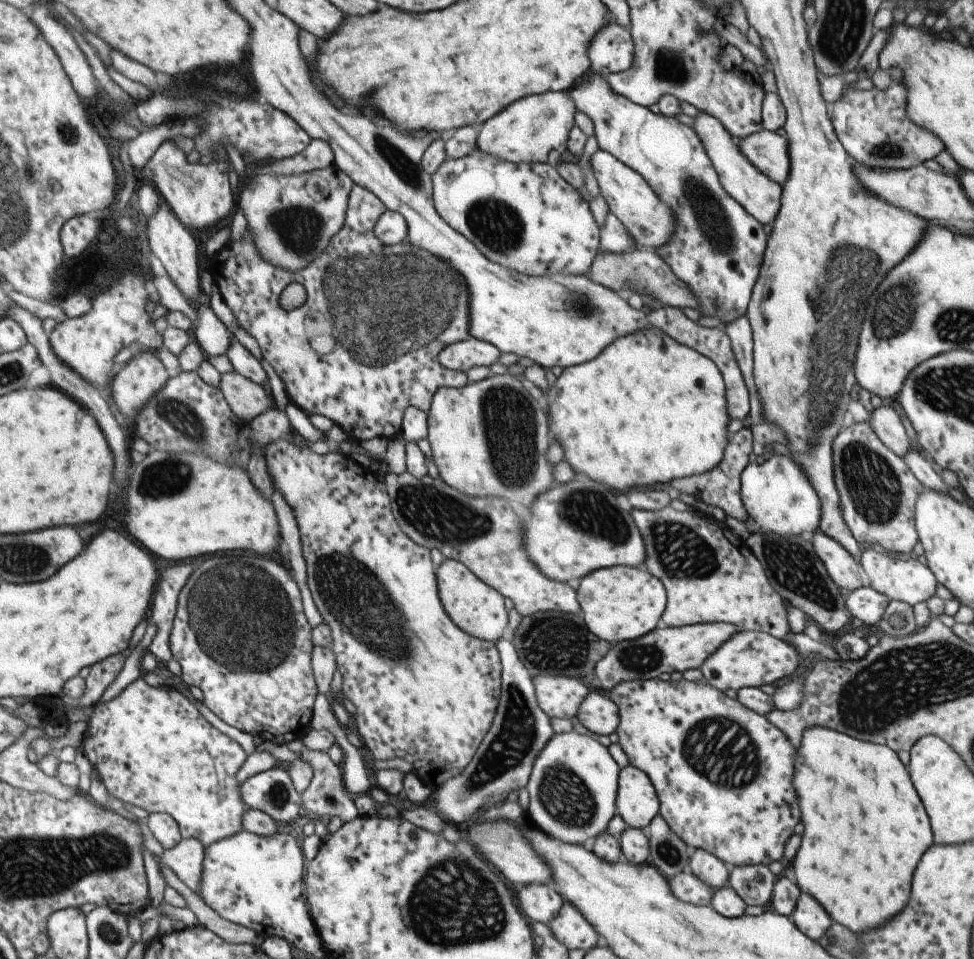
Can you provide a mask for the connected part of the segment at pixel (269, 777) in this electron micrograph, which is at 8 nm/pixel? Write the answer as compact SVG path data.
M281 768L258 772L240 782L238 788L245 808L260 810L275 822L291 824L301 807L300 794Z

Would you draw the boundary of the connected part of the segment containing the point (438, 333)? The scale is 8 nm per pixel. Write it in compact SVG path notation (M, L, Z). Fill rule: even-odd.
M352 183L346 200L344 221L341 228L338 228L338 231L327 241L327 246L323 249L323 252L313 260L310 260L309 264L306 264L306 267L297 269L296 271L290 271L278 267L277 265L266 263L266 260L260 255L258 248L254 245L253 233L249 228L245 229L239 239L227 241L218 252L211 256L207 267L223 302L229 307L233 316L237 319L239 326L244 328L255 338L262 358L267 361L267 364L273 368L275 374L281 379L289 402L299 407L303 412L307 411L311 414L320 414L325 416L325 418L329 418L333 424L339 425L347 436L352 437L355 441L369 440L377 436L387 439L397 436L405 408L415 407L426 413L436 388L461 388L469 382L466 373L452 371L442 367L437 360L437 355L442 351L442 348L469 337L469 291L465 290L465 284L461 284L459 272L453 270L447 262L443 262L442 258L433 256L425 249L414 247L406 241L394 245L381 244L381 241L374 235L372 230L374 229L374 224L377 222L379 215L385 210L385 205L383 205L375 195L372 195L368 190L361 188L359 185ZM291 283L297 283L303 286L306 297L301 306L286 311L279 306L278 294L281 294L283 288ZM327 304L331 304L331 314L321 314L321 318L325 318L327 322L331 322L335 344L333 344L333 350L331 350L327 356L319 356L319 354L315 354L315 352L311 350L311 346L309 346L309 342L307 342L307 338L305 338L305 334L303 334L303 318L305 318L311 310L325 310L325 312L327 312Z

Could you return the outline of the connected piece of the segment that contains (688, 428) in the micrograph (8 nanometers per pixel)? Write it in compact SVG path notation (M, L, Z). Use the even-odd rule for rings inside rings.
M642 329L641 331L634 332L633 334L621 337L620 339L615 339L611 344L608 344L607 347L604 348L593 360L571 365L565 367L559 377L555 379L553 384L548 385L547 392L546 392L546 400L545 402L548 403L546 406L546 416L549 418L548 420L548 429L551 432L551 436L557 440L557 444L561 446L561 450L563 451L563 458L569 466L571 466L571 470L573 472L577 472L577 474L585 474L587 478L591 478L595 482L601 484L607 484L611 490L619 490L619 492L623 492L623 490L627 490L627 488L635 488L635 486L657 486L660 483L667 483L673 479L680 479L683 477L698 475L701 473L706 473L710 468L716 466L717 463L720 462L725 445L727 444L729 436L726 434L726 426L729 422L729 418L727 416L727 411L725 408L725 389L724 389L724 382L722 381L721 373L719 369L707 358L695 350L686 347L685 345L679 344L677 341L674 341L672 338L669 338L664 332L661 332L657 329Z

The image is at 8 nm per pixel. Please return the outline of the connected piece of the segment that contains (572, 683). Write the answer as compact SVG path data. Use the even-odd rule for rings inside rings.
M532 676L534 693L539 708L551 718L569 719L591 688L577 679L566 676Z

